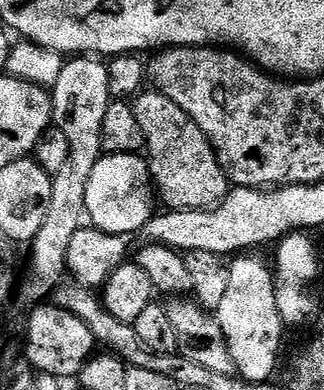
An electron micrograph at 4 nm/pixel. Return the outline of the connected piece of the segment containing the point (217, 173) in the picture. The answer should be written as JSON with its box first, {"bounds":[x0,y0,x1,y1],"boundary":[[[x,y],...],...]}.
{"bounds":[131,90,230,210],"boundary":[[[144,90],[139,93],[131,101],[132,109],[134,110],[134,118],[138,118],[138,126],[142,126],[142,130],[144,131],[144,143],[146,145],[146,156],[150,161],[150,167],[152,170],[152,178],[154,181],[155,191],[158,193],[159,199],[160,196],[164,199],[163,207],[168,210],[202,210],[203,208],[215,208],[217,204],[221,204],[224,201],[224,197],[228,195],[230,191],[230,181],[228,175],[224,173],[224,167],[218,162],[218,158],[216,157],[216,151],[212,149],[212,142],[205,136],[204,131],[198,127],[197,124],[193,120],[191,120],[183,110],[178,107],[178,105],[170,99],[169,96],[164,95],[163,92],[159,90],[151,90],[152,92],[148,92],[149,90]]]}

